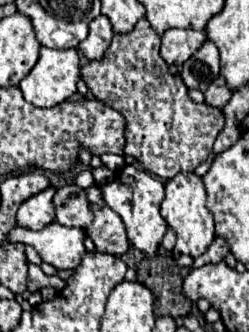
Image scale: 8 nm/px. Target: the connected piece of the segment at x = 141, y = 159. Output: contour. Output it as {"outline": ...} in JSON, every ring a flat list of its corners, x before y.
{"outline":[[141,18,135,28,127,34,113,34,111,46,103,54,101,60,91,60,81,68,81,80,87,84,89,92,95,100,107,104,117,110,125,118,125,154,133,156,147,172,169,180,175,174,187,170,193,172,213,150,213,142,217,134,223,130,223,112,219,108,211,108,209,104,195,104,189,98,187,86,183,84,179,74,171,74,167,62,159,54,159,36,151,30,147,18]]}

